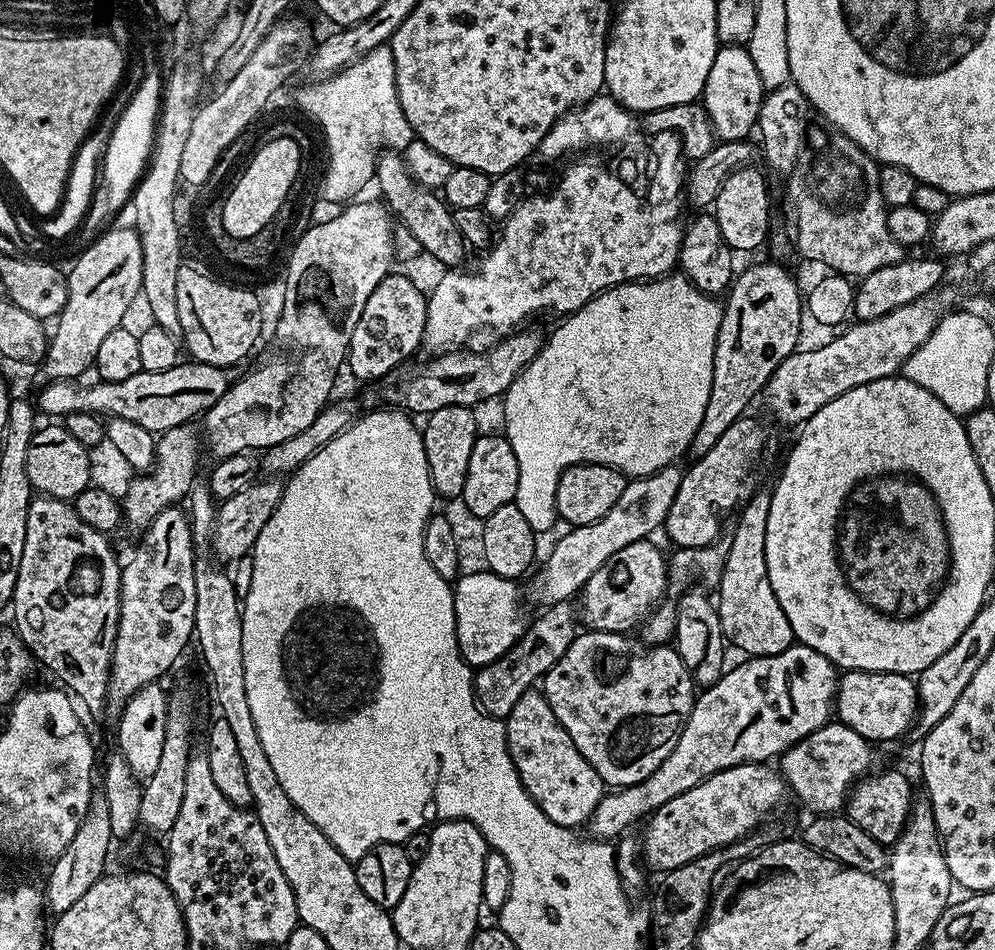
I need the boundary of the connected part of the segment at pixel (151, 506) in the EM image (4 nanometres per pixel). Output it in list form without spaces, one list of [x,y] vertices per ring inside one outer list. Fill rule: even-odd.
[[[191,427],[172,428],[159,433],[156,441],[156,462],[151,469],[137,475],[122,499],[122,520],[132,528],[143,530],[154,522],[164,508],[179,505],[197,483],[196,463],[200,460],[200,444]]]

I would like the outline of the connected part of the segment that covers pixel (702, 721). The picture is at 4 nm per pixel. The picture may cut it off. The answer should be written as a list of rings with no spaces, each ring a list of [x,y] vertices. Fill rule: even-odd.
[[[796,642],[792,647],[782,650],[782,654],[753,656],[741,661],[737,668],[729,667],[718,682],[714,682],[697,695],[696,705],[692,708],[690,718],[678,738],[678,746],[670,750],[666,762],[662,762],[662,766],[658,766],[658,770],[654,770],[650,778],[631,784],[628,788],[609,791],[601,798],[586,823],[587,830],[592,831],[589,833],[595,839],[601,842],[615,841],[617,837],[631,829],[628,828],[631,824],[636,823],[640,818],[642,820],[651,816],[658,806],[670,802],[670,798],[678,798],[678,794],[686,794],[686,790],[698,786],[706,778],[727,768],[739,764],[768,762],[771,761],[771,756],[772,759],[778,758],[790,746],[814,734],[814,730],[818,730],[833,719],[838,669],[822,654],[807,648],[805,644]]]

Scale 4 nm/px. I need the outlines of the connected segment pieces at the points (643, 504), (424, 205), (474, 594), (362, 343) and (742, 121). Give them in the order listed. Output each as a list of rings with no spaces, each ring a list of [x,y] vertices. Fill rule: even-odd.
[[[668,464],[661,472],[652,476],[632,478],[625,483],[618,502],[602,514],[592,524],[577,524],[567,529],[568,533],[553,546],[532,584],[532,592],[540,606],[557,604],[563,600],[571,601],[586,586],[590,577],[618,550],[630,546],[630,542],[647,540],[655,528],[663,525],[668,517],[670,506],[674,506],[674,494],[682,482],[684,472],[676,464]]]
[[[384,150],[377,155],[374,184],[380,187],[379,195],[389,213],[397,221],[405,220],[408,223],[407,231],[416,237],[423,251],[434,254],[434,257],[445,263],[448,270],[456,270],[463,265],[460,263],[466,251],[464,236],[454,224],[449,205],[433,189],[425,188],[413,180],[408,164],[399,151]]]
[[[487,570],[461,575],[455,581],[454,622],[456,641],[462,658],[472,669],[484,668],[490,662],[502,658],[518,638],[522,638],[526,627],[524,608],[520,605],[520,587],[515,580],[507,580]]]
[[[390,274],[374,286],[374,294],[366,298],[366,306],[362,306],[362,318],[352,327],[352,334],[348,337],[348,355],[346,368],[349,368],[360,380],[372,380],[379,382],[387,372],[395,372],[405,363],[407,356],[412,356],[424,343],[424,331],[426,330],[426,310],[428,298],[422,290],[418,290],[408,277],[401,274]]]
[[[738,44],[717,47],[714,66],[710,66],[702,93],[702,103],[716,131],[717,141],[745,139],[749,135],[747,132],[756,128],[760,103],[765,95],[764,83],[758,78],[754,58],[750,58],[747,47]]]

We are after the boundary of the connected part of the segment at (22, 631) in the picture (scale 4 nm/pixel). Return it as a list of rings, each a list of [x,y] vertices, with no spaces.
[[[52,496],[33,497],[27,511],[25,545],[10,605],[11,612],[14,612],[14,630],[31,657],[48,668],[92,714],[100,713],[108,704],[109,674],[120,617],[122,564],[116,561],[108,540],[105,533],[90,527],[71,503]]]

